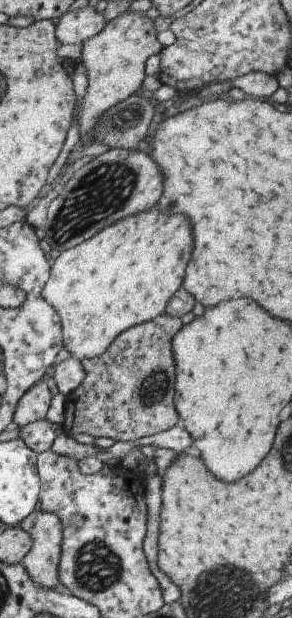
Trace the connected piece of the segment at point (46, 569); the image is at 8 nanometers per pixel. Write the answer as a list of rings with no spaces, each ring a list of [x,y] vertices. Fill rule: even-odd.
[[[31,511],[20,522],[19,527],[32,540],[28,553],[20,560],[29,580],[50,591],[59,591],[69,595],[57,576],[62,528],[57,516],[45,511]]]

